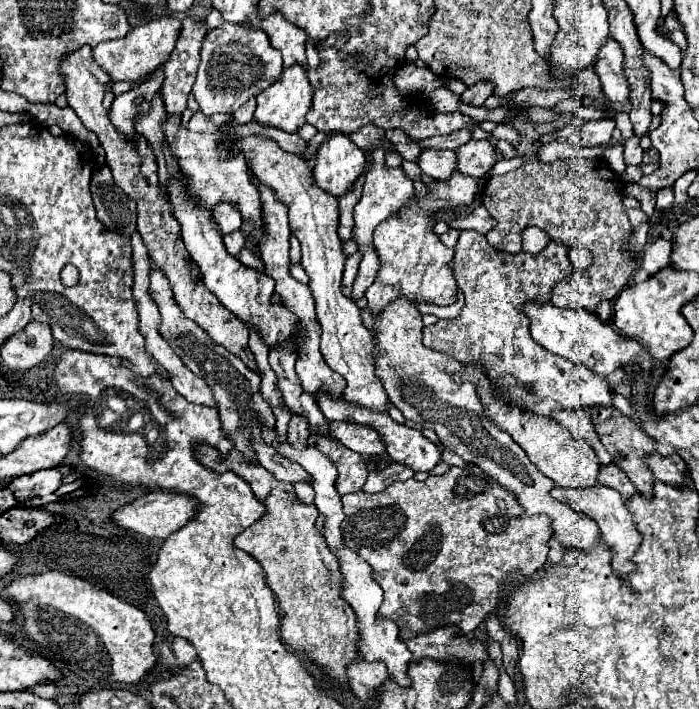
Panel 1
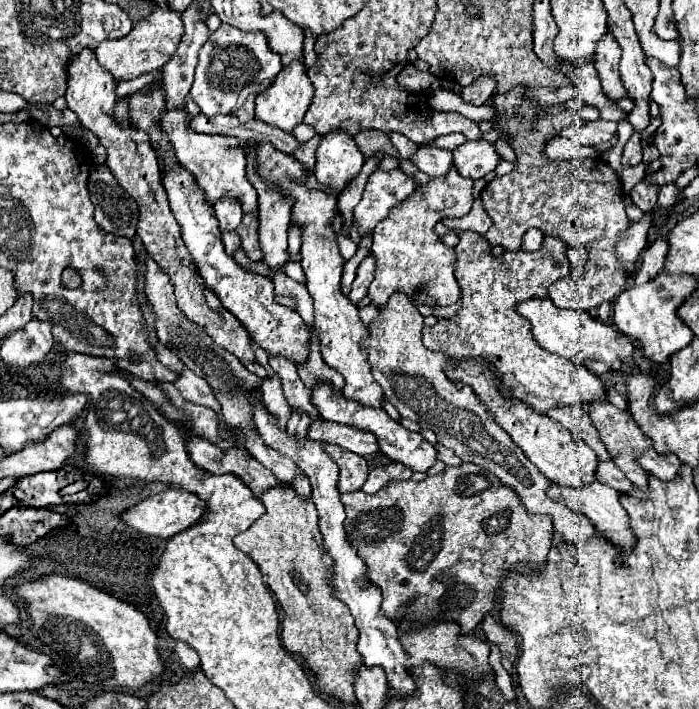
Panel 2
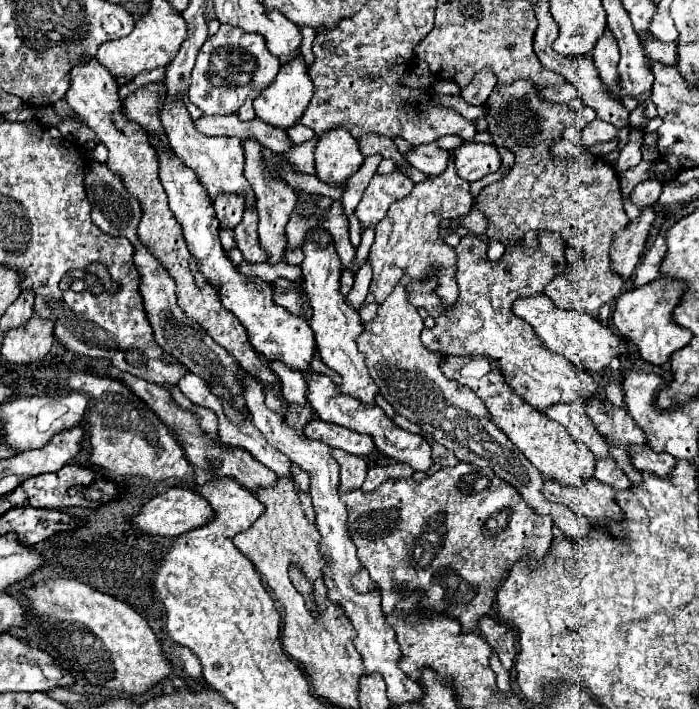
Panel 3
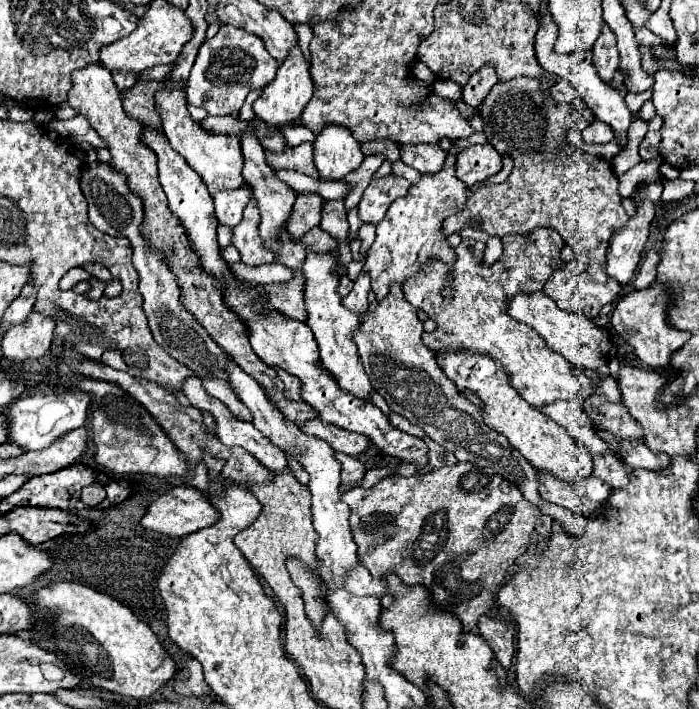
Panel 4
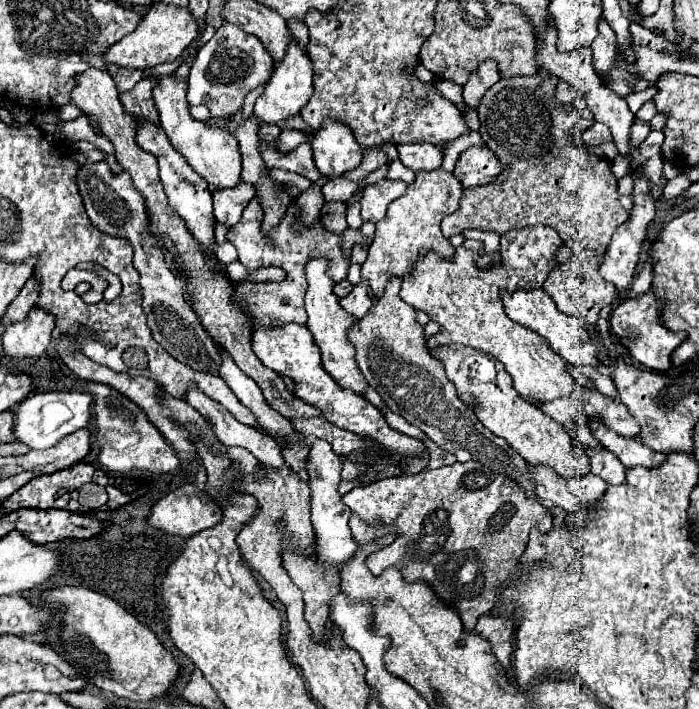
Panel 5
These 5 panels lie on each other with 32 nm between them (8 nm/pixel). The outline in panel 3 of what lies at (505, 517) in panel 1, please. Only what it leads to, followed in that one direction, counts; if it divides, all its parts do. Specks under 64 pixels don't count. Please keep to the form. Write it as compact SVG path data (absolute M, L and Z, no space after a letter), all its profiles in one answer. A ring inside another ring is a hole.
M460 462L456 464L454 468L442 468L438 470L436 474L432 476L426 476L424 480L416 482L412 478L408 480L388 480L384 482L378 490L374 492L362 492L362 490L352 490L352 492L346 492L340 496L340 500L348 506L348 534L350 534L350 540L356 544L358 548L358 558L362 562L362 566L370 572L370 578L380 586L382 590L382 610L384 614L392 614L392 610L396 610L396 604L414 594L414 592L420 592L420 602L416 606L416 612L422 614L422 616L444 616L444 618L454 618L460 622L462 630L464 632L472 632L472 628L478 624L478 620L490 612L492 604L496 602L496 594L498 594L498 586L502 586L502 580L506 578L506 574L510 572L510 568L520 560L520 558L534 558L534 560L542 560L550 546L552 546L552 518L550 516L538 516L534 514L526 502L520 498L520 494L510 486L506 484L504 480L496 478L494 472L490 472L488 468L478 468L474 464L466 464L466 462Z

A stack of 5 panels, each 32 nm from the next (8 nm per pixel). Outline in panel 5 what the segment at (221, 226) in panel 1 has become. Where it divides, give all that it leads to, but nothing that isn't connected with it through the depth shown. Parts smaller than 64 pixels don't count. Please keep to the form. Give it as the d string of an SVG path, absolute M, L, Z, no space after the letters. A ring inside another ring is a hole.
M242 182L234 188L218 190L212 194L214 196L214 216L220 224L234 226L242 218L242 210L254 196L254 186Z

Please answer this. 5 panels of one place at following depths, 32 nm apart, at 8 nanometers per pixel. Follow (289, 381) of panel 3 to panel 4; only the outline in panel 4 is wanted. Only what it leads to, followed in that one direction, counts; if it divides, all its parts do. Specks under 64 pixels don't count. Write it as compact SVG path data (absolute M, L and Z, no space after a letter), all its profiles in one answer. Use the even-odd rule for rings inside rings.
M276 370L276 374L282 378L284 382L284 390L286 390L286 398L302 402L302 382L298 382L298 378L294 378L294 374L286 374L286 370Z

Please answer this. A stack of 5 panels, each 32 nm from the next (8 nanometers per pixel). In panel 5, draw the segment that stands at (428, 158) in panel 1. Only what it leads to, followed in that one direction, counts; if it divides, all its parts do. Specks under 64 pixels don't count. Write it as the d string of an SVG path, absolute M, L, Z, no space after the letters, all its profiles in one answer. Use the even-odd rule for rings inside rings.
M398 144L400 162L412 170L438 170L442 166L442 148L434 144Z

